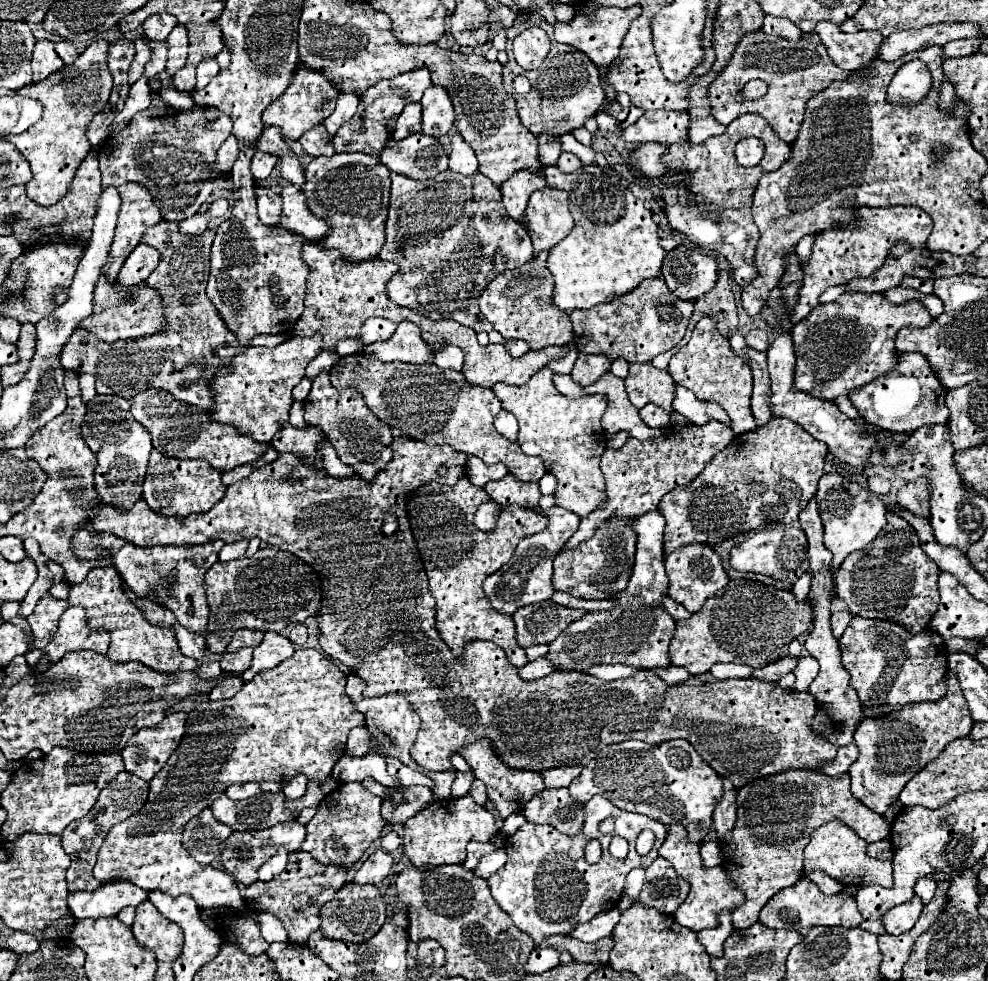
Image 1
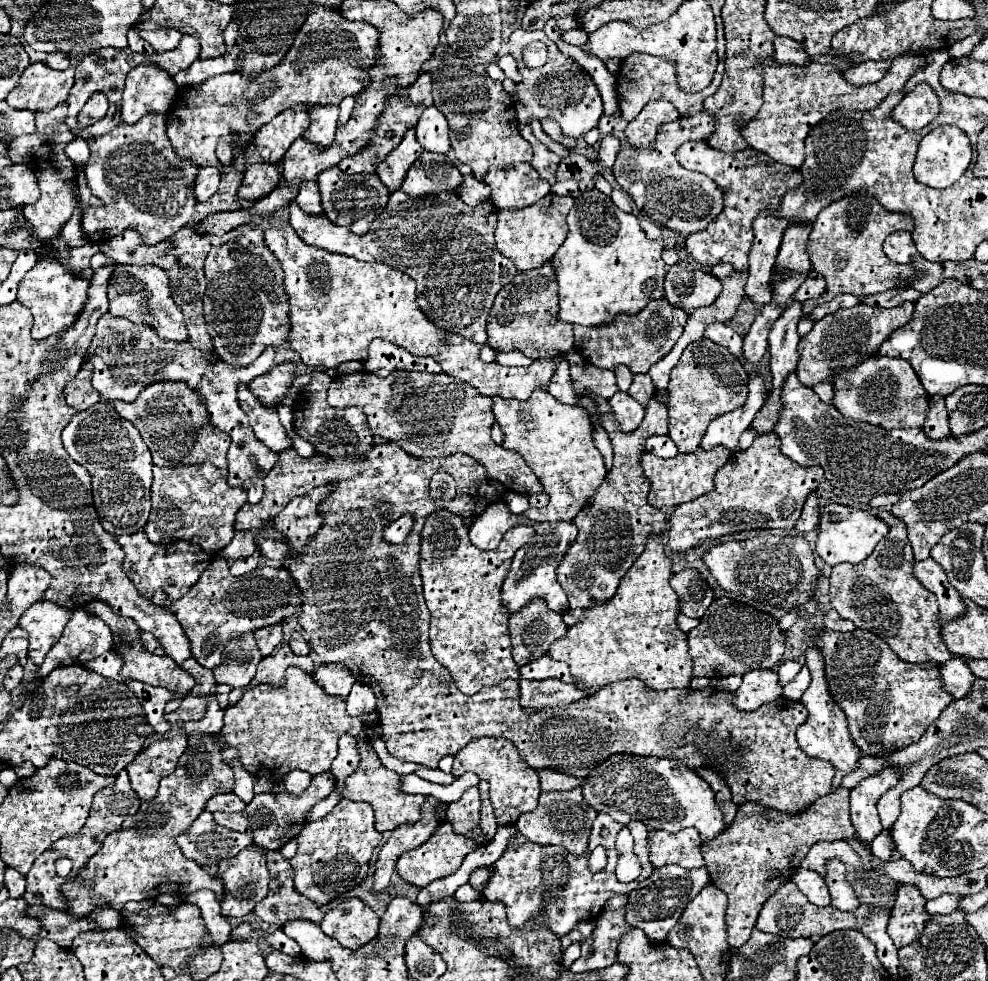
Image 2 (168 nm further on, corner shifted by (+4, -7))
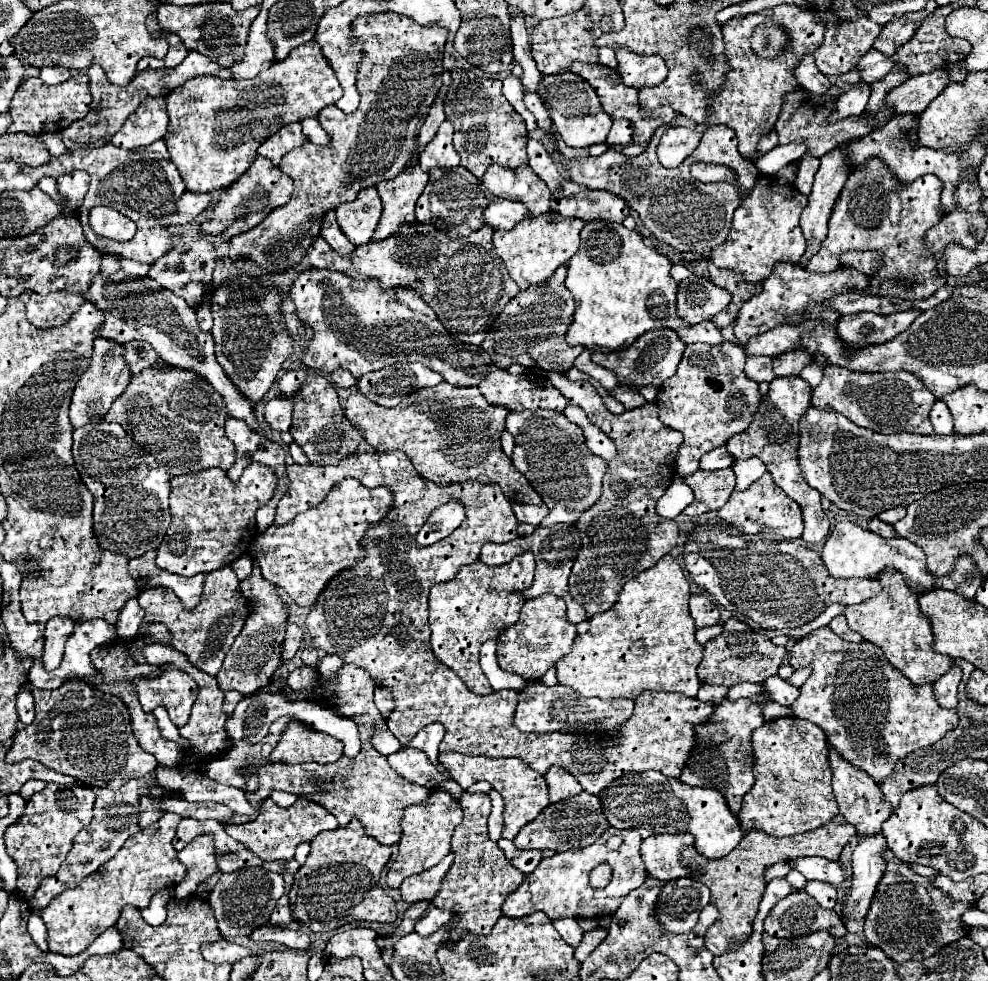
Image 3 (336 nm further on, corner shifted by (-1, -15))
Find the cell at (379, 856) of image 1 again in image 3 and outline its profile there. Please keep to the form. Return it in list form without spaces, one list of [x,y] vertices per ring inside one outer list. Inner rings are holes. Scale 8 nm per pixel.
[[[432,789],[430,797],[424,803],[408,807],[402,819],[402,837],[398,843],[398,855],[386,875],[388,887],[398,889],[406,877],[418,875],[434,867],[446,853],[450,853],[450,839],[460,821],[462,821],[462,807],[458,799],[454,799],[450,793],[442,789]]]

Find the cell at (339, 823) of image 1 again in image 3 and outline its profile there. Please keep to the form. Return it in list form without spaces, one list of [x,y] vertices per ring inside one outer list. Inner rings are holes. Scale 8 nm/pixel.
[[[358,819],[346,827],[316,835],[310,855],[296,871],[294,885],[288,893],[294,919],[312,933],[336,931],[354,921],[394,923],[398,919],[396,903],[380,887],[380,873],[390,855],[390,847],[370,839]]]

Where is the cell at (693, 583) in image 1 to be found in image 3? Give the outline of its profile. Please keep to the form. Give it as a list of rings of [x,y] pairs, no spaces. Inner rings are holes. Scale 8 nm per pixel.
[[[692,595],[690,597],[690,615],[696,623],[696,629],[718,625],[720,611],[706,595]]]

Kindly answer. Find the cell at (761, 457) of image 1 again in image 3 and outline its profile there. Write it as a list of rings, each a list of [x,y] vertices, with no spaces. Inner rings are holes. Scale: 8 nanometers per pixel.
[[[762,475],[756,483],[752,483],[746,491],[738,493],[734,491],[728,499],[728,503],[718,511],[718,517],[722,523],[728,523],[730,527],[736,527],[738,531],[758,535],[758,533],[776,533],[786,539],[796,539],[802,535],[802,511],[800,507],[778,487],[774,487],[774,481],[770,475]]]

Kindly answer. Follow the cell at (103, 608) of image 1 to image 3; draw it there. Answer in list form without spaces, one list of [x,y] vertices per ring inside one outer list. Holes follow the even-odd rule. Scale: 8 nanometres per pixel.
[[[164,667],[166,675],[160,675],[158,679],[142,679],[142,683],[138,683],[140,705],[146,713],[152,713],[162,705],[166,707],[172,723],[176,727],[184,727],[190,717],[192,703],[198,697],[198,685],[178,667]]]

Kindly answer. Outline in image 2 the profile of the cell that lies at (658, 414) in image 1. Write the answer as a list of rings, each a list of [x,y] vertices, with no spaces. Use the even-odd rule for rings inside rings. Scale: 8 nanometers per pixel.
[[[595,395],[591,397],[597,401],[597,405],[601,405],[601,413],[607,417],[603,429],[609,433],[613,445],[613,467],[591,503],[575,517],[579,535],[557,567],[557,581],[567,593],[571,609],[599,607],[611,599],[623,575],[645,549],[645,537],[655,531],[655,527],[661,527],[661,531],[667,529],[665,515],[647,503],[649,481],[645,479],[639,465],[639,457],[645,451],[645,439],[651,435],[667,435],[667,407],[657,403],[657,399],[651,399],[645,407],[645,416],[637,431],[623,433],[617,431],[617,423],[609,419],[607,401]]]

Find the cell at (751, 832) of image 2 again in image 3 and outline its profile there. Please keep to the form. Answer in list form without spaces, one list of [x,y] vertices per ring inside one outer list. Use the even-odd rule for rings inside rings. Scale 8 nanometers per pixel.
[[[834,817],[830,823],[818,829],[812,829],[794,837],[782,837],[782,839],[762,835],[762,831],[748,831],[744,833],[744,839],[738,843],[738,847],[722,859],[706,859],[694,847],[686,847],[680,855],[682,865],[700,873],[700,877],[696,879],[702,881],[710,889],[710,895],[712,895],[710,903],[720,911],[718,921],[712,923],[704,935],[706,949],[714,955],[722,955],[730,945],[742,943],[750,937],[752,923],[758,913],[762,893],[766,889],[766,881],[764,881],[766,867],[778,861],[788,861],[796,857],[812,857],[812,855],[824,857],[828,861],[838,861],[840,851],[844,849],[844,845],[850,841],[852,835],[856,835],[856,829],[850,823],[846,823],[842,817]]]

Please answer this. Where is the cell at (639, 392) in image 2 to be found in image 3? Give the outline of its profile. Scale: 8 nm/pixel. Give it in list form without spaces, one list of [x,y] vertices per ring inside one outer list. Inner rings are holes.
[[[616,387],[616,389],[610,389],[610,395],[614,399],[618,399],[626,409],[636,409],[636,407],[642,407],[646,403],[646,399],[638,391],[634,391],[634,389]]]

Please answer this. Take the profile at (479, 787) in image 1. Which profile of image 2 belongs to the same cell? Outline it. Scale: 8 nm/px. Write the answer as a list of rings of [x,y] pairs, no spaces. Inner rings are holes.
[[[485,781],[479,783],[479,793],[481,793],[481,833],[491,841],[497,833],[497,823],[495,823],[495,815],[493,815],[493,807],[489,801],[489,785]]]

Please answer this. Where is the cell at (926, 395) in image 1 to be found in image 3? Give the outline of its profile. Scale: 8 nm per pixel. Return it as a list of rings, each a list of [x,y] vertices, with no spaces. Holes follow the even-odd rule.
[[[836,365],[824,367],[820,385],[812,391],[812,405],[816,409],[832,407],[860,427],[876,433],[918,433],[932,435],[932,423],[928,419],[936,397],[924,387],[924,383],[906,371],[898,373],[856,373]]]

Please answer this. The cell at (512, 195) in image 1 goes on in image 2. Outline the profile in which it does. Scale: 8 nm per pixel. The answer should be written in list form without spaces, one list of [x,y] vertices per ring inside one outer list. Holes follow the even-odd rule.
[[[529,163],[499,171],[493,167],[483,179],[491,187],[491,201],[497,209],[521,209],[537,203],[551,191],[551,185],[539,179]]]

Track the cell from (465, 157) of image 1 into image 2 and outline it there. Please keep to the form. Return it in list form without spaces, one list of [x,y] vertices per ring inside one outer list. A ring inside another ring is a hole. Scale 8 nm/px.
[[[471,173],[463,175],[463,183],[459,185],[459,195],[467,205],[477,205],[479,201],[489,199],[489,187],[485,187],[483,181],[475,179]]]

